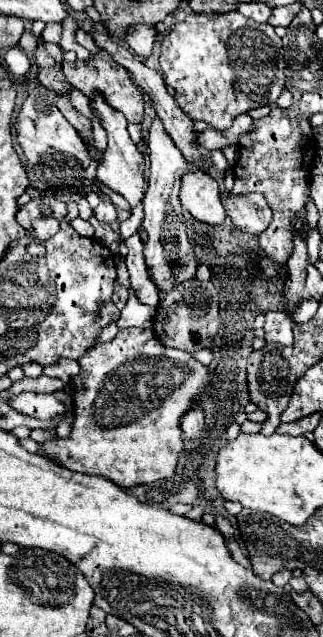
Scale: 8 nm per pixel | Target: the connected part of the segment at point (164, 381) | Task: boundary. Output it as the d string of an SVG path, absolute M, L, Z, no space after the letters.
M125 328L119 330L111 342L99 344L89 354L79 358L79 374L71 378L73 390L73 430L63 438L53 438L39 444L39 454L59 462L61 466L81 472L95 474L115 482L121 488L139 484L151 484L155 480L171 478L177 468L179 452L183 450L183 432L179 418L189 410L193 402L201 398L209 382L207 368L195 362L187 352L165 348L153 330Z

